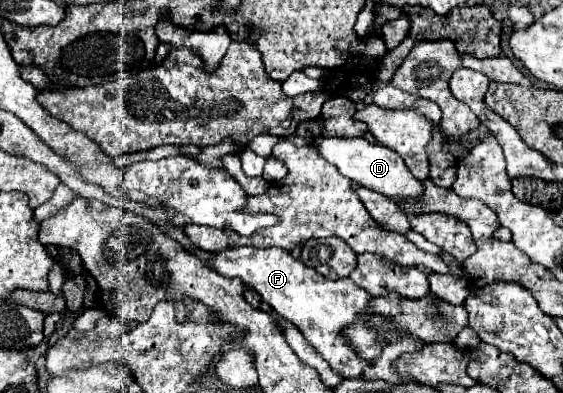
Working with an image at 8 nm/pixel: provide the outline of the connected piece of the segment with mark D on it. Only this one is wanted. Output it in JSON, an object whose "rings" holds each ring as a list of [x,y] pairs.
{"rings":[[[325,134],[313,136],[311,144],[319,150],[319,154],[329,164],[335,164],[343,176],[347,176],[349,180],[353,180],[353,182],[357,182],[357,184],[361,184],[369,190],[385,194],[393,200],[397,200],[397,198],[401,198],[401,200],[417,198],[423,192],[421,182],[415,180],[415,176],[411,176],[403,158],[399,158],[399,154],[395,154],[391,148],[371,144],[365,138],[329,138]]]}

